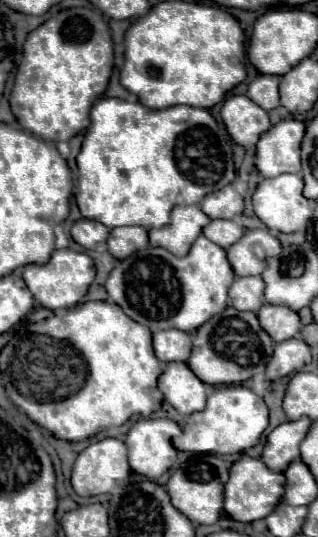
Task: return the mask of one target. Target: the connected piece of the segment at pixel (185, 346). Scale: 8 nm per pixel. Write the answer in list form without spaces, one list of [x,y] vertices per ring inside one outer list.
[[[166,329],[154,333],[154,351],[160,361],[186,361],[192,353],[192,341],[188,333],[180,329]]]

